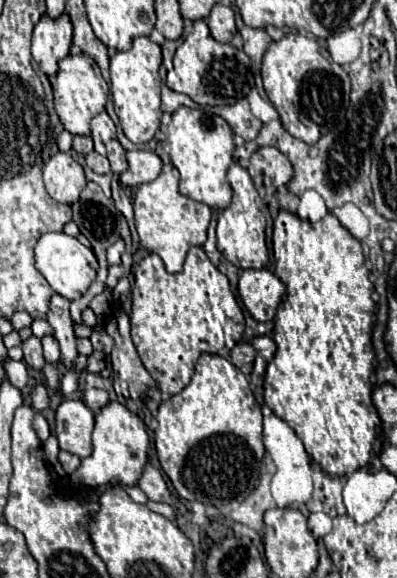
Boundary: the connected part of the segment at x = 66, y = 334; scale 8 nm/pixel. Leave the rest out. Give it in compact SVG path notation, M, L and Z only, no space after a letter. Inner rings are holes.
M54 294L50 300L50 310L48 310L48 322L54 328L54 338L60 342L62 348L62 364L66 370L76 368L76 336L72 332L72 318L68 312L70 302L62 298L60 294Z

